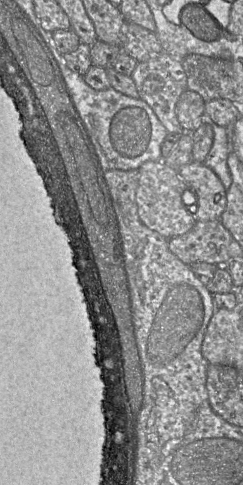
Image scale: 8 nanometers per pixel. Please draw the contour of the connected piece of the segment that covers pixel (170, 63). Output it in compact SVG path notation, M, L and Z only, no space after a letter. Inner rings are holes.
M163 51L144 62L138 62L130 76L135 83L139 98L153 109L165 129L170 134L181 135L185 133L176 115L176 104L179 97L188 89L187 76L182 66L182 61L171 57Z

